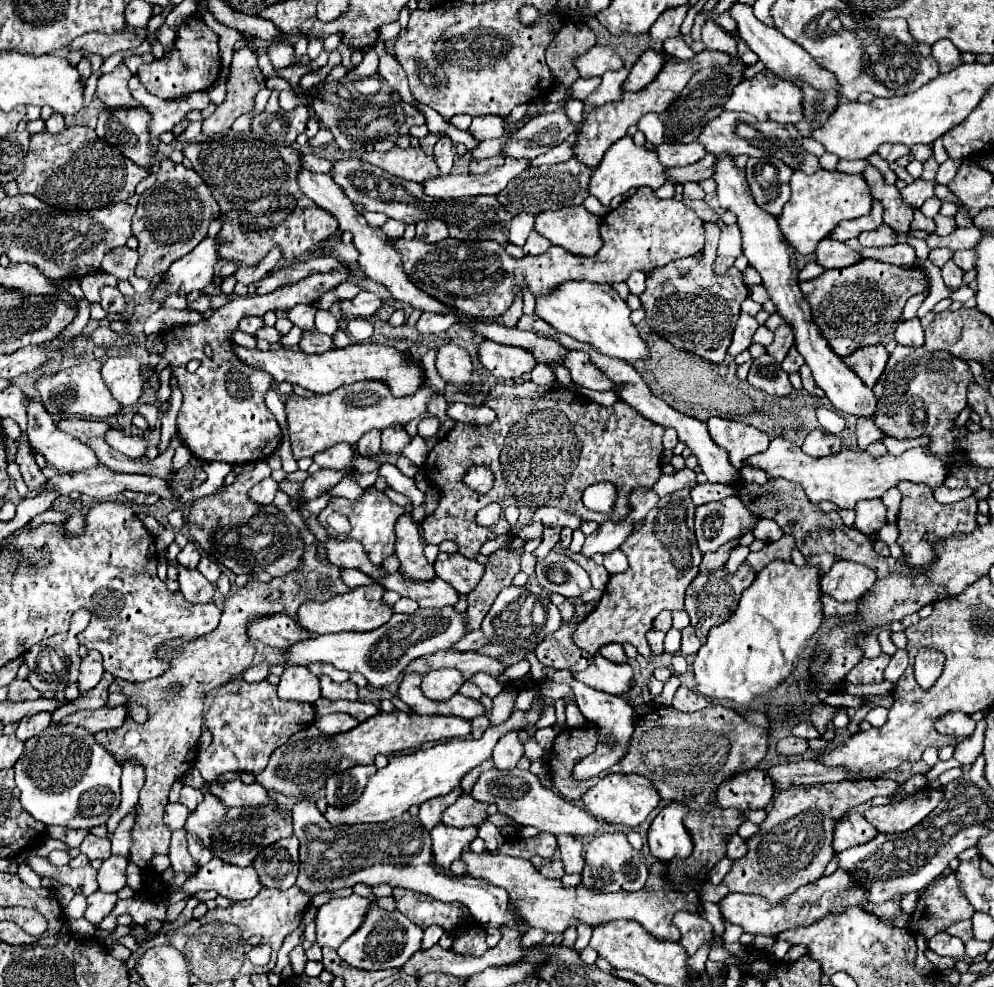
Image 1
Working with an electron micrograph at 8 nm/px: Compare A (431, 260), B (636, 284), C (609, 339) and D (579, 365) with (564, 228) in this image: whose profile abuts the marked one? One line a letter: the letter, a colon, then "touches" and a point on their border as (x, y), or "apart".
A: touches (583, 255)
B: apart
C: apart
D: apart

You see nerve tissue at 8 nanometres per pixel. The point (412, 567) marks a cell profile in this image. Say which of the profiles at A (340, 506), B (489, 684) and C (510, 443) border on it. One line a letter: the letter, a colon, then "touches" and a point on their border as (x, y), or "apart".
A: touches (394, 530)
B: apart
C: touches (421, 534)

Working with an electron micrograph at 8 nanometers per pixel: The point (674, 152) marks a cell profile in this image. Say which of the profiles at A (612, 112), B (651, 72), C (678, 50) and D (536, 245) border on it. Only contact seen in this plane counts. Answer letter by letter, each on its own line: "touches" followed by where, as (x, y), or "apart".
A: apart
B: apart
C: apart
D: apart

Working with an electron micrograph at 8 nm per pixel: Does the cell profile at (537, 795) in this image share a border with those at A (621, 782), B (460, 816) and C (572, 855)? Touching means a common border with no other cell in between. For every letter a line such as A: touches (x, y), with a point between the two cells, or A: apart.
A: touches (589, 811)
B: touches (477, 799)
C: touches (568, 834)

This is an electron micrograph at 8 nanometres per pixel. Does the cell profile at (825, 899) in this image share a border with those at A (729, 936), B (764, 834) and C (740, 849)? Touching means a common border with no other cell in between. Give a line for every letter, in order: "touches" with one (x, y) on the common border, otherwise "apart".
A: touches (736, 925)
B: touches (781, 899)
C: apart

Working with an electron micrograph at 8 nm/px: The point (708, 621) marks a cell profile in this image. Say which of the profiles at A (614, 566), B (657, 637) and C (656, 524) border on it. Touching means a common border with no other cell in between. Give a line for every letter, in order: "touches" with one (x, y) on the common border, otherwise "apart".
A: apart
B: apart
C: touches (687, 590)

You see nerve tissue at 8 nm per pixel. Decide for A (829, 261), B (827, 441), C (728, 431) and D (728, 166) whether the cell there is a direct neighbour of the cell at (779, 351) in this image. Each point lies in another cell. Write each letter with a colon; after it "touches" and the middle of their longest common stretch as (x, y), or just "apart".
A: apart
B: apart
C: apart
D: touches (788, 325)

